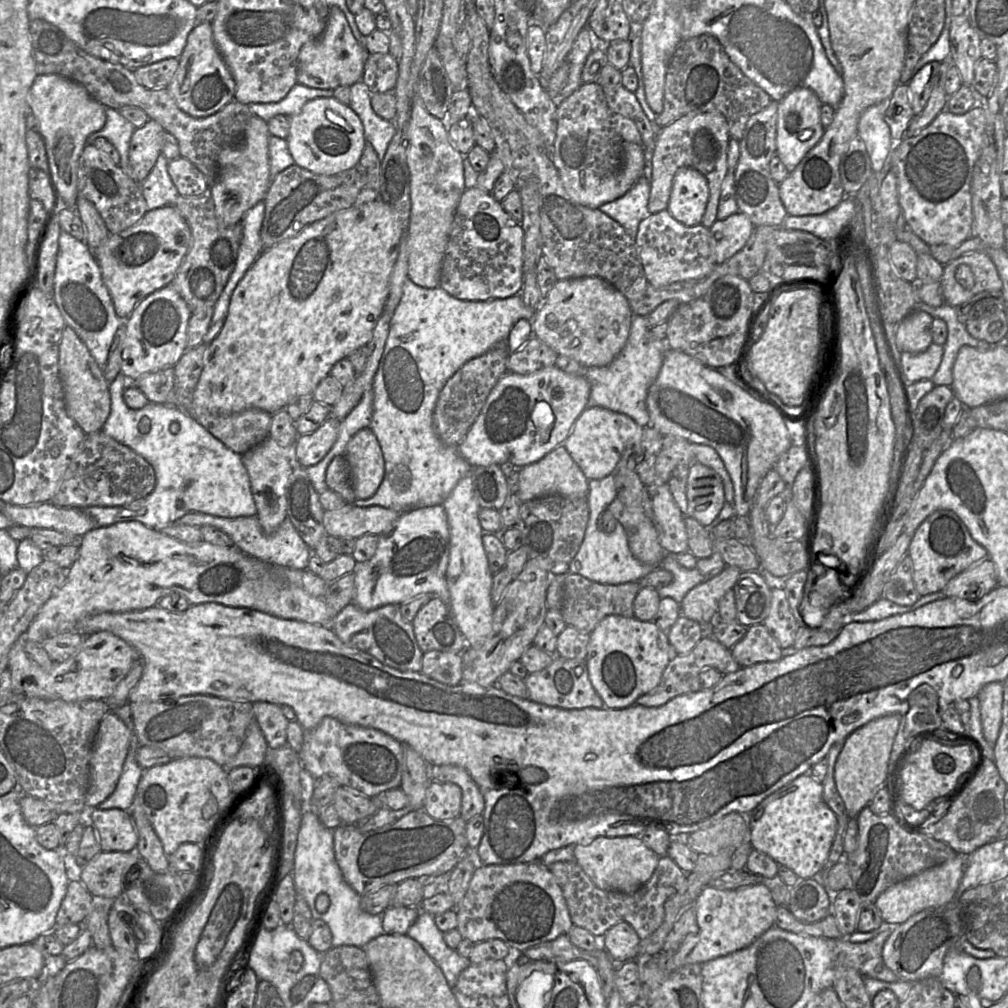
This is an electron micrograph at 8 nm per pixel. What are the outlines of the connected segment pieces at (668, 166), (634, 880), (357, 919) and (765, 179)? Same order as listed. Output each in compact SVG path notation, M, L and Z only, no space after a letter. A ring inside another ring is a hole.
M718 111L687 114L662 127L656 139L652 158L649 212L657 213L667 209L676 172L682 167L694 168L701 172L708 181L709 199L701 224L709 229L717 220L722 182L728 172L729 139L728 122L723 114Z
M599 836L587 845L575 845L574 861L600 889L634 893L652 876L659 856L639 836Z
M302 767L302 821L292 871L295 892L297 897L301 897L307 903L313 919L323 920L329 926L332 933L332 947L349 945L363 948L369 941L384 934L382 918L381 915L372 915L361 909L361 896L343 878L335 860L333 830L320 822L318 814L311 806L316 780ZM322 893L327 894L330 900L330 905L325 912L319 912L315 907L315 900Z
M772 100L763 110L747 121L739 140L740 156L734 171L735 199L739 211L746 214L754 226L780 227L788 215L779 196L779 184L770 174L769 163L776 155L776 135L779 102Z

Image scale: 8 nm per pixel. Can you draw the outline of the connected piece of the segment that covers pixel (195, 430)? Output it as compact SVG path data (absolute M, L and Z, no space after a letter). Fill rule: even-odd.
M122 372L109 383L111 411L101 431L119 443L130 447L150 463L155 472L155 488L145 498L123 506L93 506L81 510L90 516L98 527L135 521L155 530L162 530L189 513L204 513L221 518L256 516L256 505L251 493L249 475L242 461L242 455L226 447L205 427L177 407L148 402L141 409L129 408L123 399L123 392L129 384L133 384L133 382L130 382ZM143 417L150 420L150 430L147 433L142 433L139 430L139 424ZM172 422L180 424L180 429L176 434L170 432L169 427Z

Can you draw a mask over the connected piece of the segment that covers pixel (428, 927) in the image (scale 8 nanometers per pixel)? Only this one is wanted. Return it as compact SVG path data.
M421 912L415 923L408 929L407 936L418 942L443 972L451 989L454 988L459 974L470 965L456 949L447 946L434 921L434 916Z

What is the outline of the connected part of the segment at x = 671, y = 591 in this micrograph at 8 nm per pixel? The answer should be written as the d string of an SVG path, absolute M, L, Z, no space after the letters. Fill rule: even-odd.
M667 554L659 566L673 575L673 579L668 585L655 588L661 599L669 597L680 604L692 588L706 580L697 568L685 568Z

